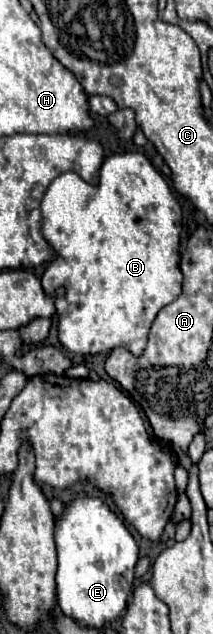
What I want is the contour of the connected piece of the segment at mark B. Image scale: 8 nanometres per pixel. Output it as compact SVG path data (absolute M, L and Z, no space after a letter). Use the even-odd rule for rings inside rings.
M143 153L107 157L101 163L97 185L83 181L75 171L65 171L49 185L41 201L41 233L57 253L43 271L41 285L55 299L59 343L77 355L99 355L123 347L139 357L145 351L155 315L183 293L183 273L179 269L181 207L167 181ZM59 287L65 289L63 297L55 297Z

